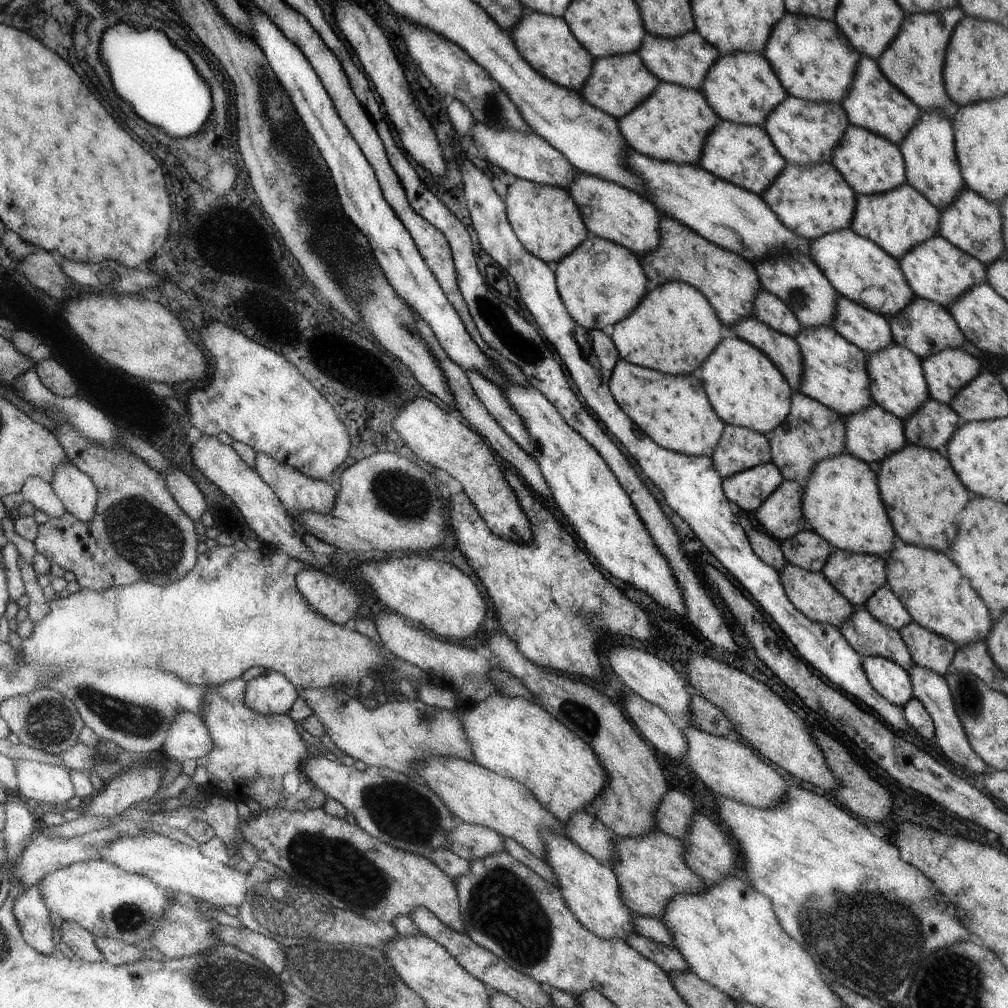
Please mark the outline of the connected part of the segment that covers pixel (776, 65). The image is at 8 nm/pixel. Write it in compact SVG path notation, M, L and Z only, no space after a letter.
M786 12L772 28L763 56L791 96L806 101L840 103L856 76L859 54L834 21Z

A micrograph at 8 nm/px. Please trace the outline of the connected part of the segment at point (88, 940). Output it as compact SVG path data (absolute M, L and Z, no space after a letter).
M66 921L63 924L63 939L74 952L76 957L86 962L96 963L107 961L106 954L98 946L96 936L76 922Z

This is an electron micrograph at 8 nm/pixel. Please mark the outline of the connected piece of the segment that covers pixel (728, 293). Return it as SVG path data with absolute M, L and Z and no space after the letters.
M660 214L659 227L660 244L640 256L643 269L648 270L648 280L652 281L652 288L671 281L690 284L710 302L727 327L734 326L746 316L754 315L752 310L755 308L756 294L762 286L750 261L739 253L713 244L687 225L666 215Z

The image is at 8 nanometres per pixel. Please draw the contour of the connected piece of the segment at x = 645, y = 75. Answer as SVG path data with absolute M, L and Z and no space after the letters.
M638 52L616 54L608 57L595 58L592 62L592 73L584 81L584 96L596 104L596 108L604 108L604 112L612 112L612 116L620 118L634 110L640 102L644 102L658 86L658 78L648 70Z

